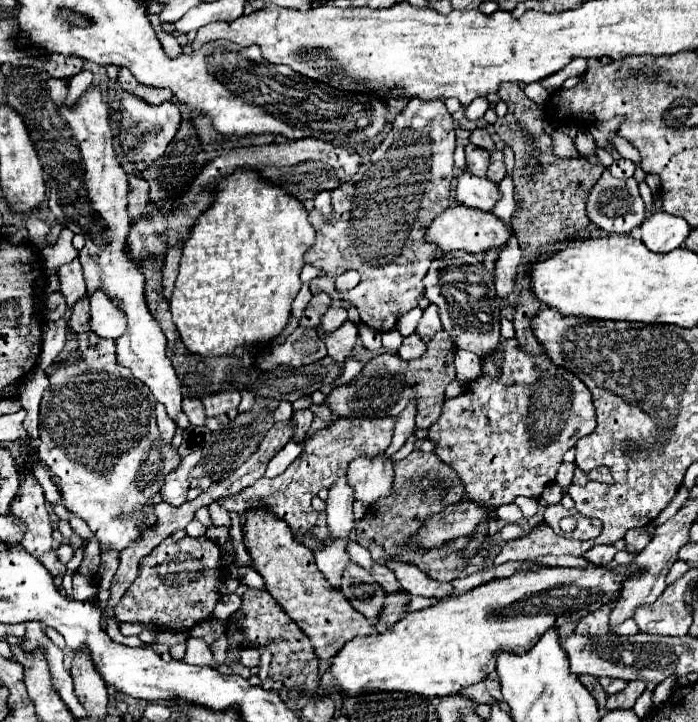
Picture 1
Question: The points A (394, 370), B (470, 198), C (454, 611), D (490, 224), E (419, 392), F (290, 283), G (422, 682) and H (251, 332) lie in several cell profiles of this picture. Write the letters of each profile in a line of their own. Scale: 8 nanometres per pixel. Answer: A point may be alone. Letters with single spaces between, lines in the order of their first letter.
A E
B
C G
D
F H

